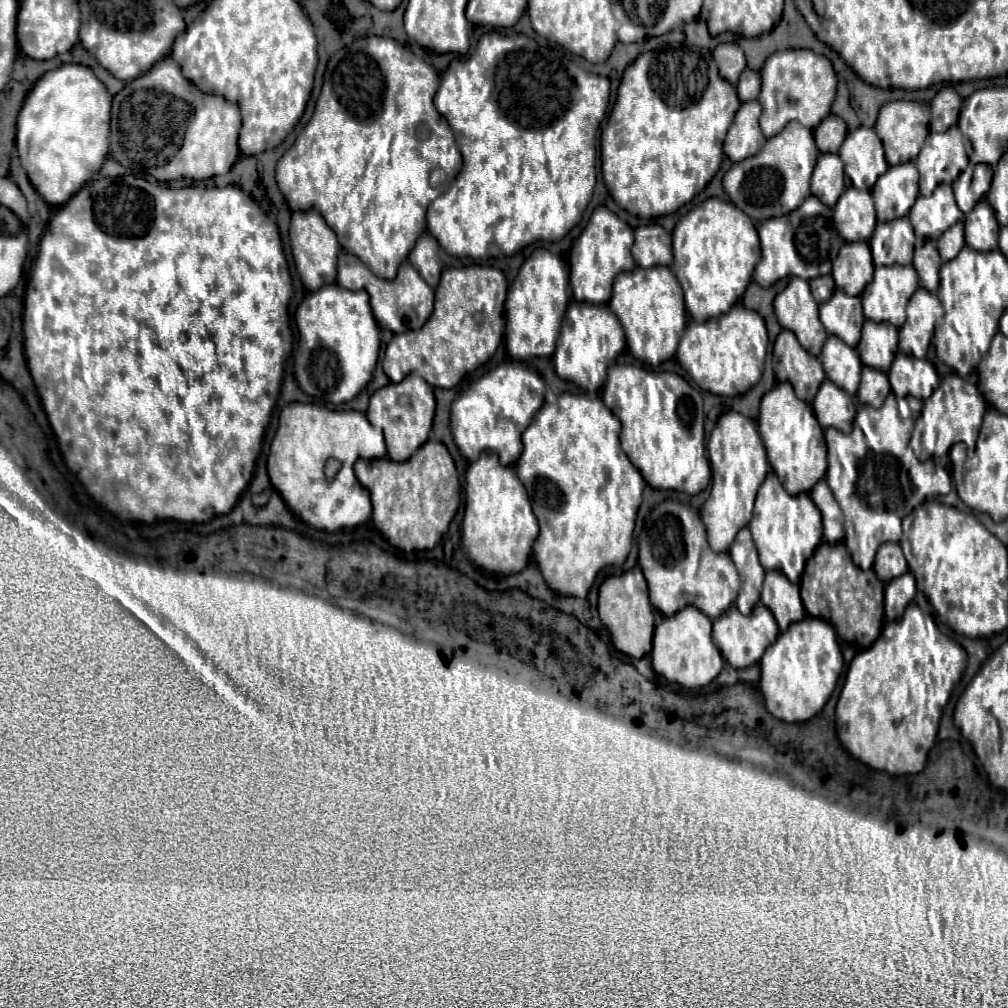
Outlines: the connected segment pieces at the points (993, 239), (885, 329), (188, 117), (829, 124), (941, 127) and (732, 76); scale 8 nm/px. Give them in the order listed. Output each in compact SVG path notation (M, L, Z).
M978 201L976 207L966 215L964 221L964 237L966 245L976 251L992 251L998 247L1000 225L992 215L992 207L988 201Z
M868 319L856 349L866 367L886 373L898 351L898 329L892 327L892 323L876 323Z
M164 57L148 73L126 83L124 89L118 95L114 95L110 155L122 167L128 169L140 165L148 175L152 175L158 181L174 181L182 177L202 181L214 175L226 175L230 167L236 163L240 155L238 131L240 131L238 105L226 101L224 97L202 93L194 83L182 77L180 65L172 57Z
M828 115L816 129L814 139L822 153L838 153L842 141L846 137L846 123L836 115Z
M942 87L932 99L932 121L930 131L946 131L958 123L962 97L952 87Z
M722 43L714 49L714 59L720 69L720 77L726 79L728 83L736 85L740 73L746 69L746 59L744 51L736 43Z

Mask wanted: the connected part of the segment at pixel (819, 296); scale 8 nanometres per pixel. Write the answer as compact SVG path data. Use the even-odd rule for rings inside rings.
M822 275L820 279L810 279L810 289L812 289L812 295L818 303L828 301L832 297L832 291L834 291L832 275Z

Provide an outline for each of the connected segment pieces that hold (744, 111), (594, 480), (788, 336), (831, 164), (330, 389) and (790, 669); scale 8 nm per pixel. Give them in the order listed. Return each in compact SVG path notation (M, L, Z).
M748 101L740 105L736 119L728 129L728 135L724 141L724 153L732 163L738 163L748 155L756 155L756 151L764 147L766 137L762 135L758 125L760 113L762 113L762 107L758 101Z
M562 393L558 397L556 403L546 403L540 411L538 411L538 417L534 415L532 423L528 425L528 429L524 431L522 435L522 443L524 443L524 451L516 463L516 473L518 473L518 479L524 483L528 495L530 495L530 501L532 501L532 509L534 509L534 515L538 519L538 525L540 525L540 535L534 543L534 559L538 563L538 569L546 581L546 585L558 593L560 597L586 597L588 595L588 589L592 587L596 575L600 569L608 567L608 565L622 565L630 553L630 547L632 547L632 531L634 531L634 519L636 519L636 513L638 513L638 507L642 503L642 491L644 491L644 479L640 475L640 471L636 471L636 467L630 463L630 459L624 455L624 451L620 449L620 421L616 419L616 415L612 415L612 411L608 411L608 407L604 407L604 403L600 399L588 399L584 395L570 395L570 393Z
M780 331L774 353L772 353L772 367L778 381L790 381L796 397L812 403L820 383L824 381L824 369L818 357L804 351L792 331Z
M820 155L812 179L810 191L816 195L824 205L834 207L836 199L844 191L844 163L838 155Z
M324 285L316 293L310 293L296 311L296 323L300 331L300 349L294 361L294 375L304 393L330 401L330 403L346 403L352 401L372 379L372 373L378 363L380 353L380 329L374 321L368 293L366 291L350 291L340 285Z
M806 617L800 623L794 623L788 631L780 632L760 659L760 689L764 699L768 697L766 709L786 723L812 719L830 699L842 665L844 661L836 641L836 631L830 623L816 617Z

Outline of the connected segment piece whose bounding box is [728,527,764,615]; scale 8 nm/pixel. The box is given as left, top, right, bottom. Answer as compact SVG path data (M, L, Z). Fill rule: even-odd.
M748 527L738 531L728 553L730 553L734 565L740 573L740 579L742 579L742 589L736 599L736 607L742 615L750 615L752 609L756 607L756 603L760 601L764 569L758 561L758 553L756 553L756 547L754 547Z

